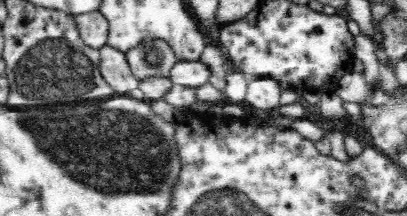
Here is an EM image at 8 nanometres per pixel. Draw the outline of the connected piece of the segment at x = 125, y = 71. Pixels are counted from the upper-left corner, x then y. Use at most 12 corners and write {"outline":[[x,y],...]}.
{"outline":[[98,49],[100,72],[117,96],[139,88],[126,55]]}

